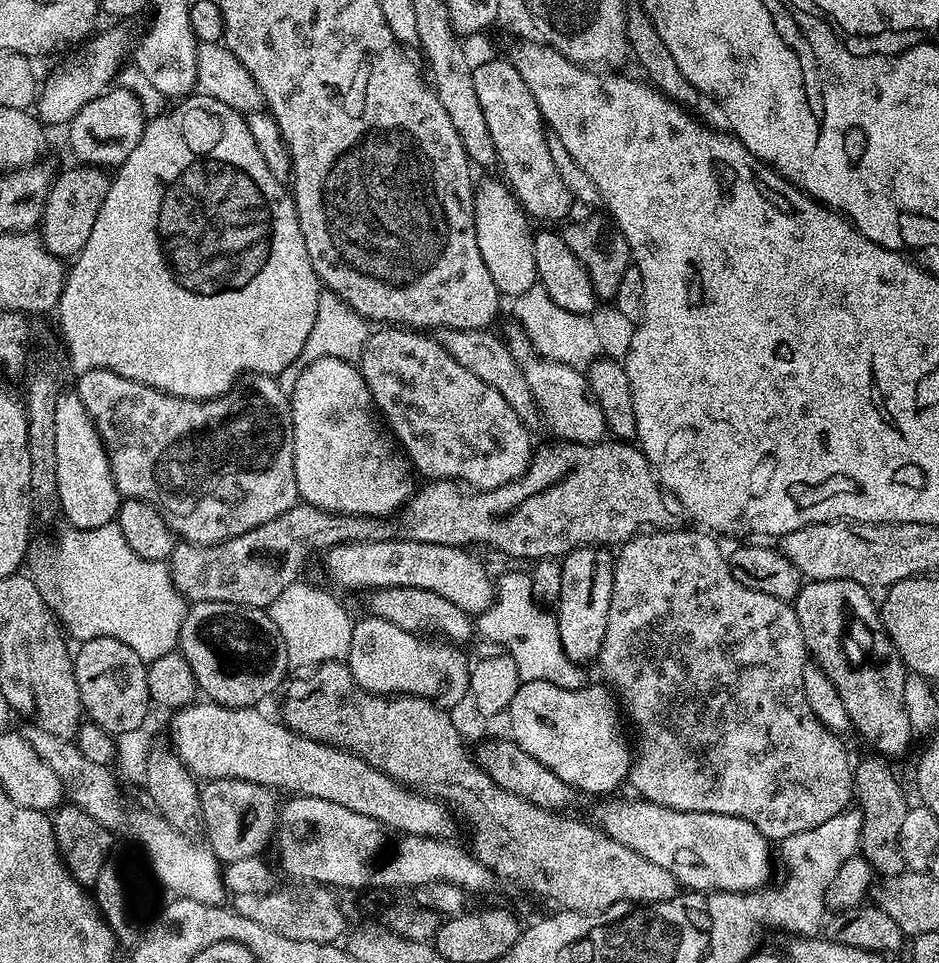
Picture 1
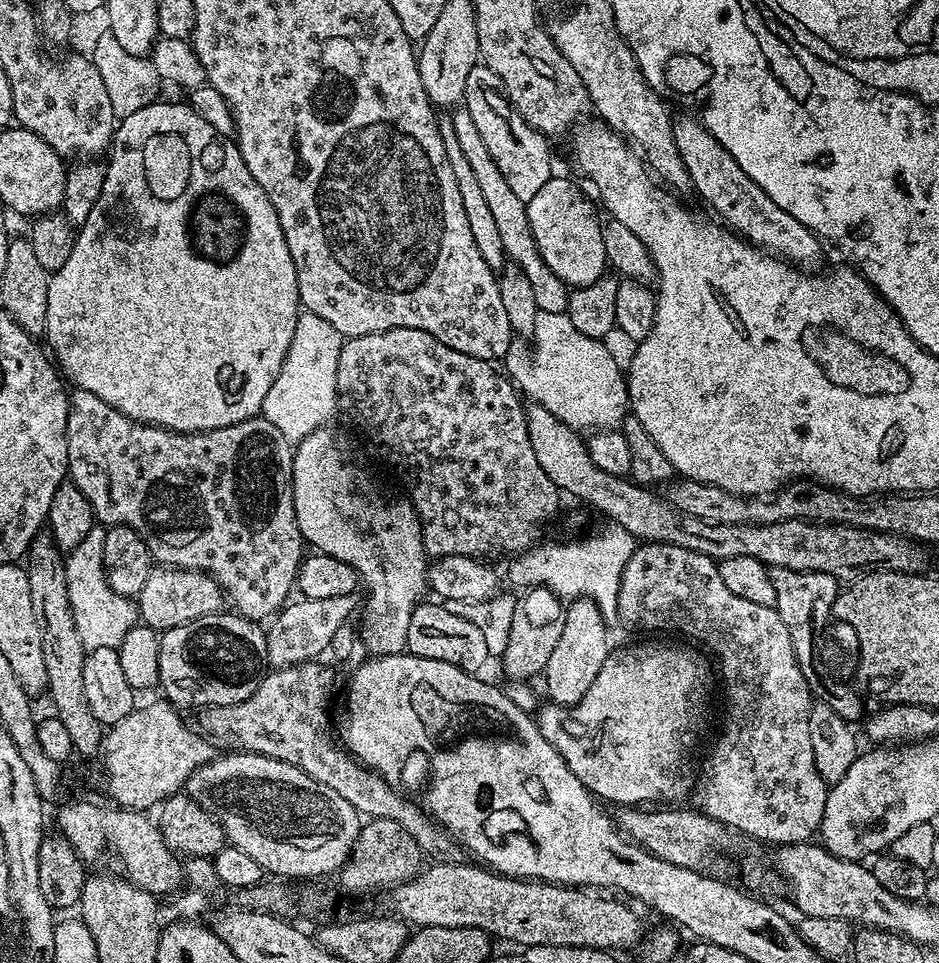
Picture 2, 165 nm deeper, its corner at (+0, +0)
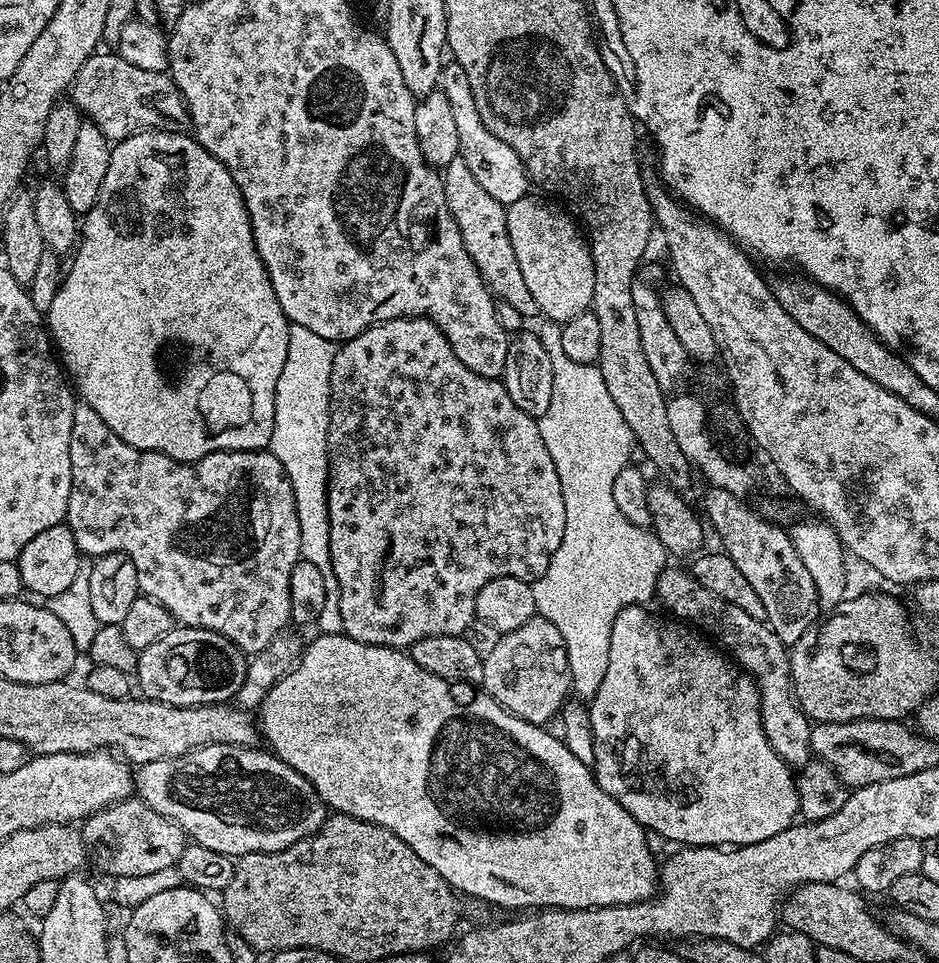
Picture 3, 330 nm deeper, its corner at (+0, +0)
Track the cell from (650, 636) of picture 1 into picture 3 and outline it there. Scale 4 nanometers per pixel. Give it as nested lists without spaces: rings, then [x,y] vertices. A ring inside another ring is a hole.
[[[675,566],[665,568],[658,578],[655,599],[661,600],[673,612],[669,613],[677,621],[696,630],[704,627],[709,632],[707,635],[755,679],[756,689],[760,692],[762,730],[770,746],[789,766],[807,764],[813,755],[810,742],[813,725],[796,701],[796,691],[792,689],[792,675],[788,665],[789,649],[778,638],[778,634],[774,634],[774,630],[764,620],[750,618],[746,610],[738,610],[738,606],[730,606],[730,602],[710,594],[710,590],[702,586],[702,582],[692,577],[691,571],[684,569],[683,572]]]

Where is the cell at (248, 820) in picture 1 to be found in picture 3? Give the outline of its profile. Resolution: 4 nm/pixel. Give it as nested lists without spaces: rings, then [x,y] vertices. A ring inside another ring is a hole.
[[[129,798],[103,808],[101,812],[94,812],[82,824],[84,845],[88,847],[91,863],[96,863],[100,872],[105,872],[108,878],[126,875],[144,875],[157,873],[158,870],[174,868],[182,854],[186,843],[186,833],[170,818],[158,814],[152,808],[147,808],[139,798]]]

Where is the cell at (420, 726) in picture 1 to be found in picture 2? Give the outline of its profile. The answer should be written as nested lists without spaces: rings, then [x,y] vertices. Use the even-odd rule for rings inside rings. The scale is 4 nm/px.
[[[308,660],[269,671],[258,690],[254,690],[246,702],[203,709],[199,713],[199,731],[213,741],[225,740],[237,749],[257,752],[260,756],[269,756],[301,768],[310,774],[310,778],[314,778],[314,782],[322,782],[322,786],[330,786],[330,790],[346,798],[346,802],[350,802],[350,806],[354,806],[361,817],[374,820],[386,818],[390,822],[398,822],[398,826],[402,826],[402,830],[406,830],[406,834],[418,842],[425,857],[433,856],[431,859],[441,864],[457,863],[461,859],[462,848],[450,833],[436,823],[417,801],[416,805],[402,793],[395,792],[392,789],[395,787],[389,781],[371,768],[365,768],[338,743],[334,724],[332,728],[332,720],[328,717],[336,676],[322,663]]]

